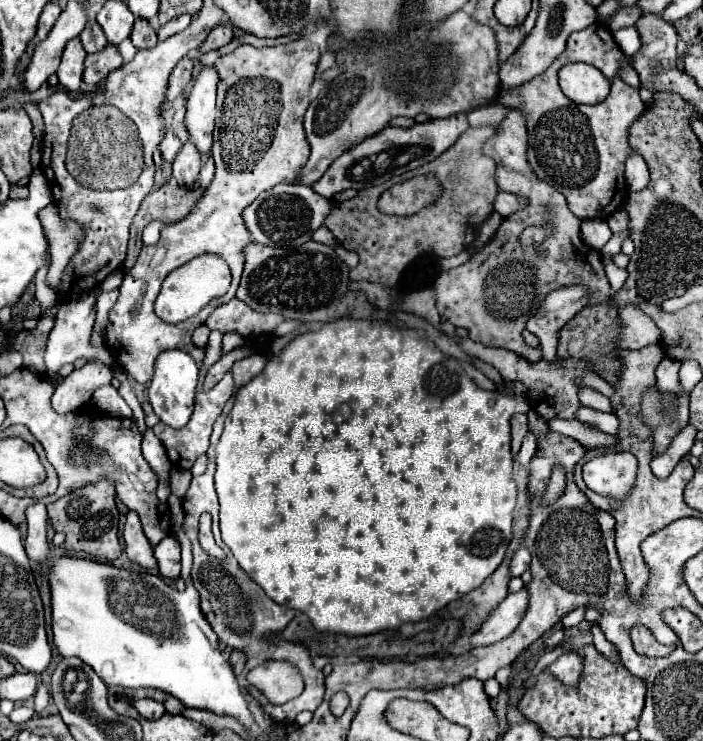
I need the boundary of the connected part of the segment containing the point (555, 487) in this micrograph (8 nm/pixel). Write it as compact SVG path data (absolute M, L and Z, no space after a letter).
M560 466L554 468L552 472L552 478L550 478L550 484L548 484L548 490L546 490L546 502L544 504L552 504L564 490L564 484L566 484L566 477L564 471Z

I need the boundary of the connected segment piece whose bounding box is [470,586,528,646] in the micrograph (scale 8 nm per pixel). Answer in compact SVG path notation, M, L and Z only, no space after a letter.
M524 586L522 590L508 594L504 602L486 620L486 624L482 624L480 630L470 636L472 646L486 646L510 636L514 628L520 624L522 616L526 614L526 608L528 608L528 590Z

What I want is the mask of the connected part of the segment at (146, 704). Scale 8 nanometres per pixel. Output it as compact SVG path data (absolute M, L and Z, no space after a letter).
M150 698L138 700L138 702L134 702L134 706L136 706L136 710L140 712L140 716L144 716L144 718L148 718L148 720L156 720L156 718L160 718L160 716L166 712L160 702L150 700Z

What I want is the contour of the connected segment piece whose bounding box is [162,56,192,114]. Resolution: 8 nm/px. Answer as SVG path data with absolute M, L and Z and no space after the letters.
M184 56L172 70L170 80L168 80L168 88L166 88L166 96L164 96L164 104L162 104L162 114L172 106L172 102L184 92L184 88L188 86L188 82L192 80L192 58Z

